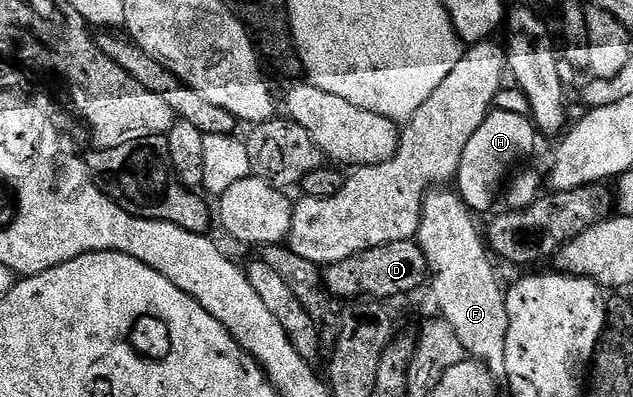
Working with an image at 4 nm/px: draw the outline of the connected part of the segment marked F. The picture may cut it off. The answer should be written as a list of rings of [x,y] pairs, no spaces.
[[[431,190],[422,202],[422,220],[416,242],[428,257],[434,299],[442,310],[439,311],[441,318],[456,329],[456,337],[460,337],[460,345],[464,345],[467,356],[483,363],[495,379],[502,381],[506,377],[504,345],[508,341],[506,291],[498,284],[495,260],[473,218],[475,216],[457,190]]]

